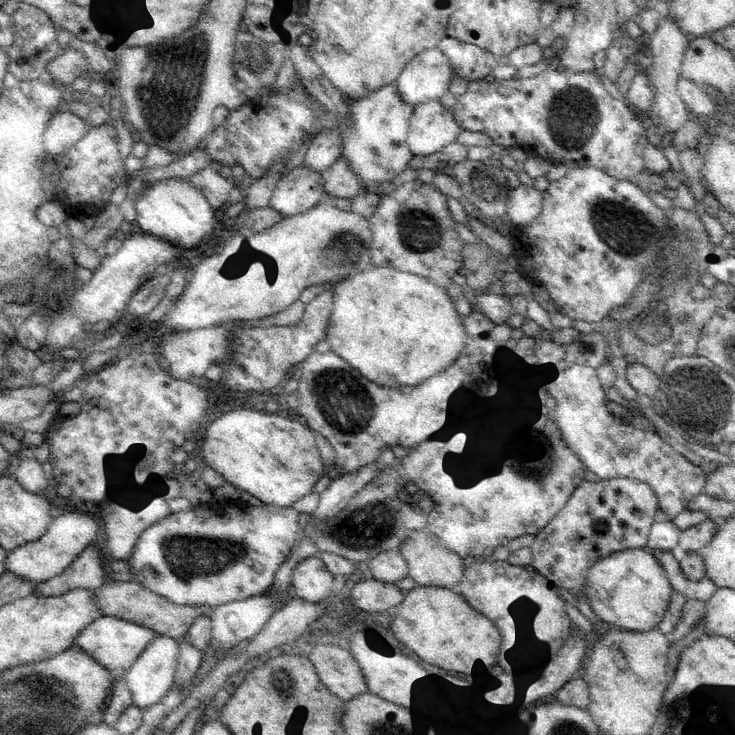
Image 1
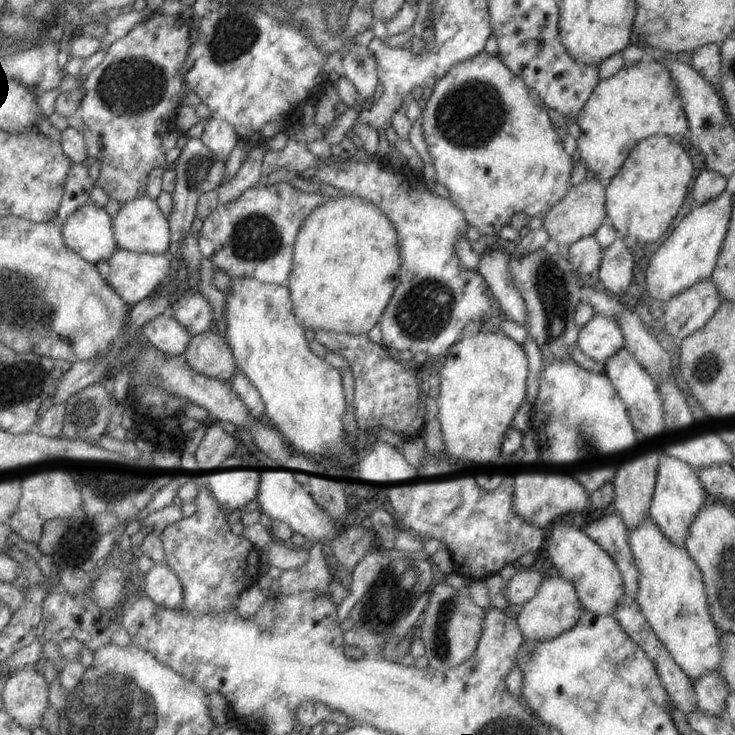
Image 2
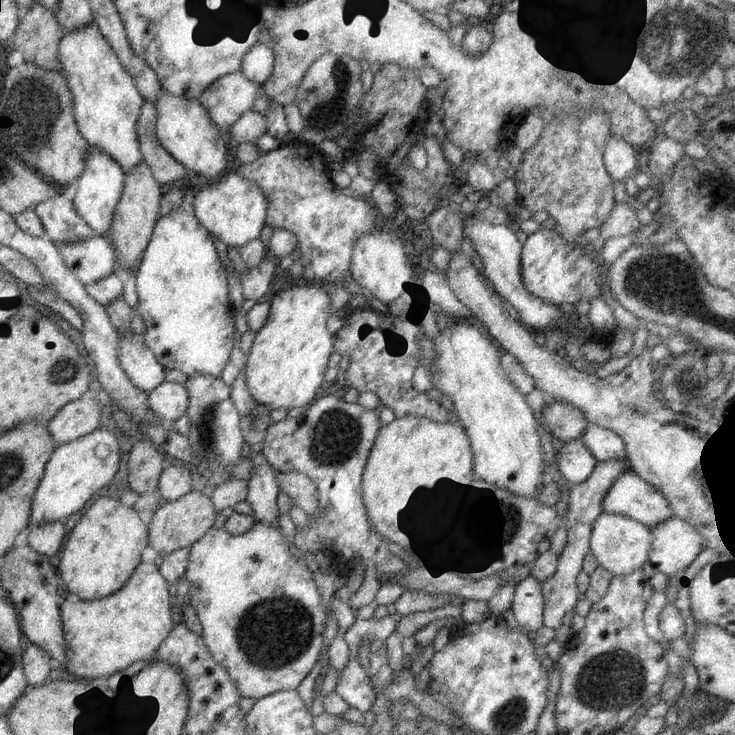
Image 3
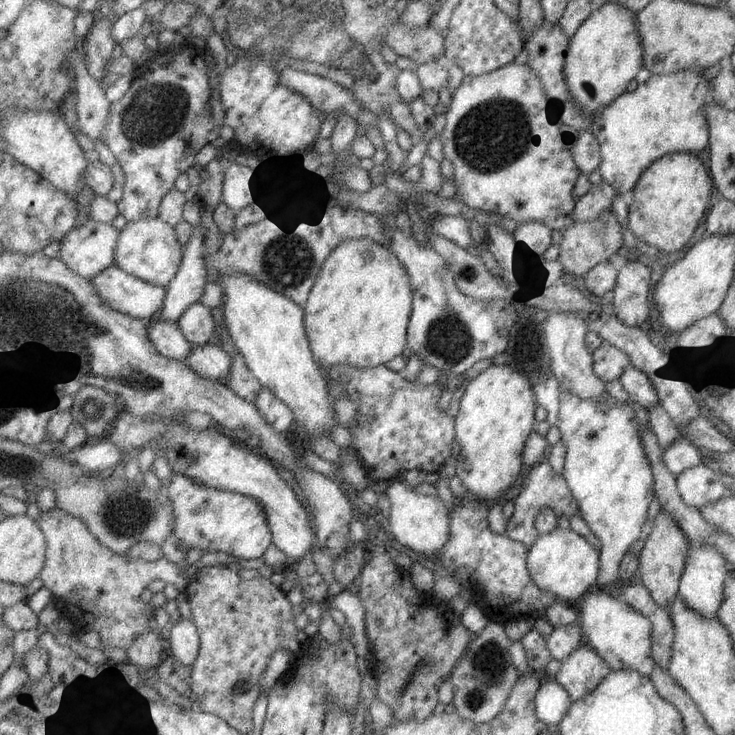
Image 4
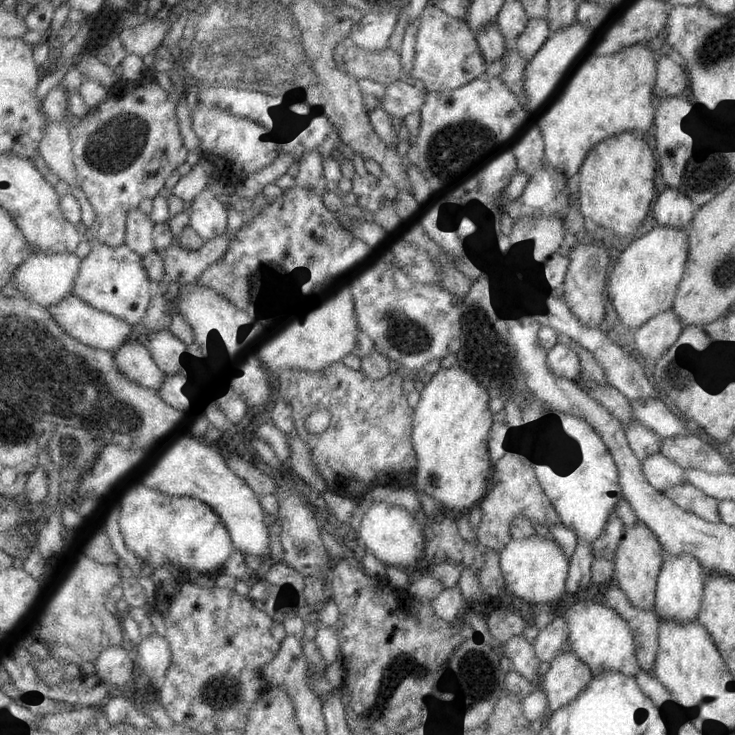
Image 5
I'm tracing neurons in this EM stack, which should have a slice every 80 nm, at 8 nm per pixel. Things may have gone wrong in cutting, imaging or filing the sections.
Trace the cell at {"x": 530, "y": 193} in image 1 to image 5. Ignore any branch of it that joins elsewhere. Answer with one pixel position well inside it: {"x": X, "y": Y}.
{"x": 208, "y": 218}

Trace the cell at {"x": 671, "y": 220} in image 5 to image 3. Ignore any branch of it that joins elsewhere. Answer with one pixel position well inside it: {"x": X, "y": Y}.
{"x": 47, "y": 539}

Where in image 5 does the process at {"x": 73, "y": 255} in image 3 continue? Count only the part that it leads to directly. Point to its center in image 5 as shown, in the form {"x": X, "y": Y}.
{"x": 660, "y": 473}

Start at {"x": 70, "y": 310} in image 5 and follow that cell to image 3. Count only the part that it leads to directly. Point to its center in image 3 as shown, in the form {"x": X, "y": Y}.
{"x": 631, "y": 495}

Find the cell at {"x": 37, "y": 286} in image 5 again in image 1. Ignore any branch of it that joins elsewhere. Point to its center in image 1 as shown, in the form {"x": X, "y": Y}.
{"x": 427, "y": 77}

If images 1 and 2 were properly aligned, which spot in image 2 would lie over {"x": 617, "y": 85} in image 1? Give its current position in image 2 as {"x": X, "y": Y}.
{"x": 95, "y": 44}

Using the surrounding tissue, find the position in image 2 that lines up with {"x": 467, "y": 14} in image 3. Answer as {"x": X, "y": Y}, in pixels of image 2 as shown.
{"x": 324, "y": 729}

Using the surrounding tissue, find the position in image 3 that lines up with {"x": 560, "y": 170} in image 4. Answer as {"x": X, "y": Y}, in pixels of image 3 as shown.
{"x": 209, "y": 593}

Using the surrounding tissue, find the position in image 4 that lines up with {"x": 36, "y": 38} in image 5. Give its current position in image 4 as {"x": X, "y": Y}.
{"x": 81, "y": 7}

